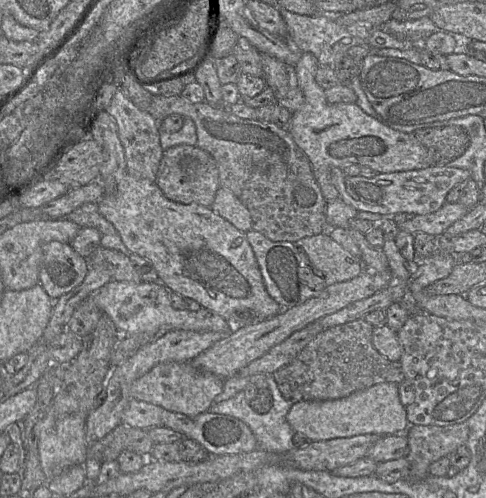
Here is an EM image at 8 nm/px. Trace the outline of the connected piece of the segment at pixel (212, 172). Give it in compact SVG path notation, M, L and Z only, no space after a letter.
M177 145L164 150L157 171L156 183L171 201L181 204L197 203L210 207L220 188L219 173L213 157L197 145Z

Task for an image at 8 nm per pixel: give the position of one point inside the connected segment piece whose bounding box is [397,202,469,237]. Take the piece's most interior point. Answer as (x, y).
(435, 224)

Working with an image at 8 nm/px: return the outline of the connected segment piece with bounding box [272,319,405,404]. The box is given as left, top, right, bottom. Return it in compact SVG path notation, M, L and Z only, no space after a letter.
M359 319L321 331L289 364L272 373L284 398L290 404L335 400L383 382L401 384L405 378L400 362L386 359L372 344L374 328Z

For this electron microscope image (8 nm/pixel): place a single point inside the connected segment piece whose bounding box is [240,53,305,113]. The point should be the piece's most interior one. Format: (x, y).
(281, 78)

